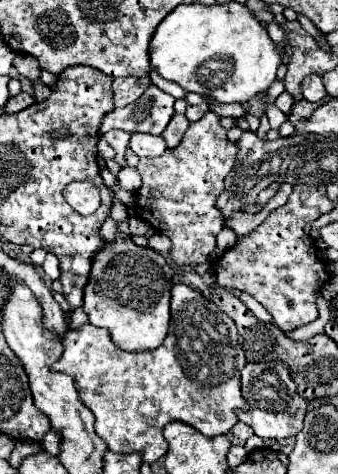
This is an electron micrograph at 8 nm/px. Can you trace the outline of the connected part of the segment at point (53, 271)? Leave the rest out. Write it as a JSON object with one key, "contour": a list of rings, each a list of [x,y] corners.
{"contour":[[[47,254],[45,264],[43,264],[43,270],[45,270],[45,274],[47,274],[51,280],[57,280],[57,278],[59,278],[59,260],[57,260],[55,254]]]}

